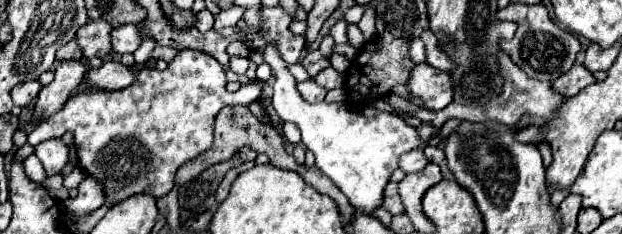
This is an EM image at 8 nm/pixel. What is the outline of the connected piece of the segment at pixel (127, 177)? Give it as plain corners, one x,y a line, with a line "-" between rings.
191,49
179,51
165,71
145,67
139,71
137,81
121,91
87,89
85,93
73,95
65,103
65,109
51,115
41,125
37,125
27,135
27,141
31,145
37,145
47,137
57,137
63,135
65,131
73,131
75,145
77,145
77,167
83,169
85,175
101,181
105,203
115,205
139,193
159,199
171,191
177,169
211,147
215,115
227,105
249,105
251,101
257,101
263,89
263,81
257,83
253,81
253,83
243,83
239,91
229,93
225,89
225,83
227,83
225,67
217,59
213,59
203,51
191,51

